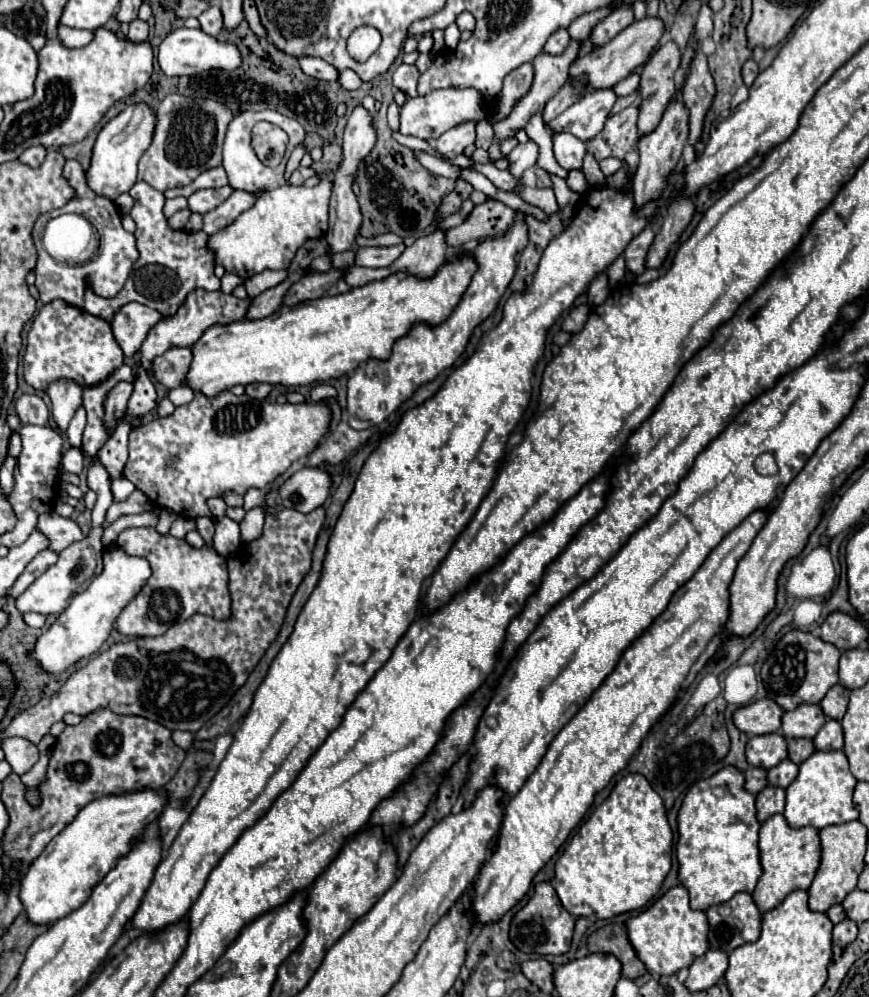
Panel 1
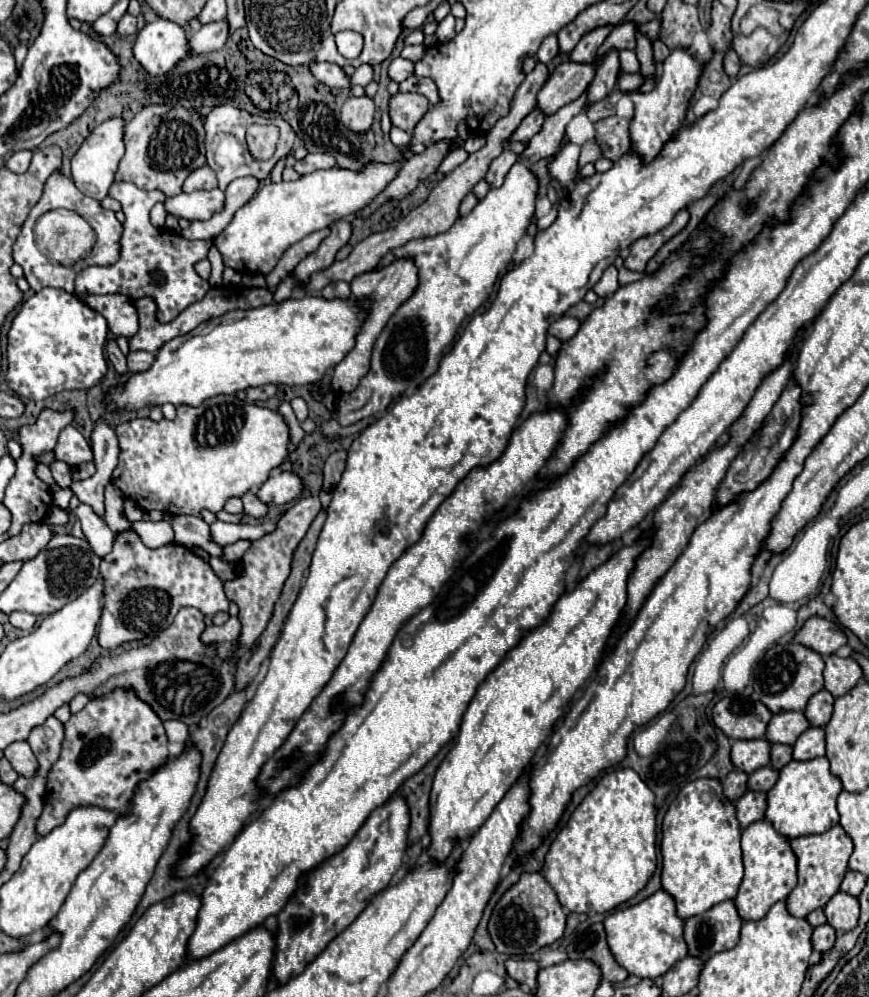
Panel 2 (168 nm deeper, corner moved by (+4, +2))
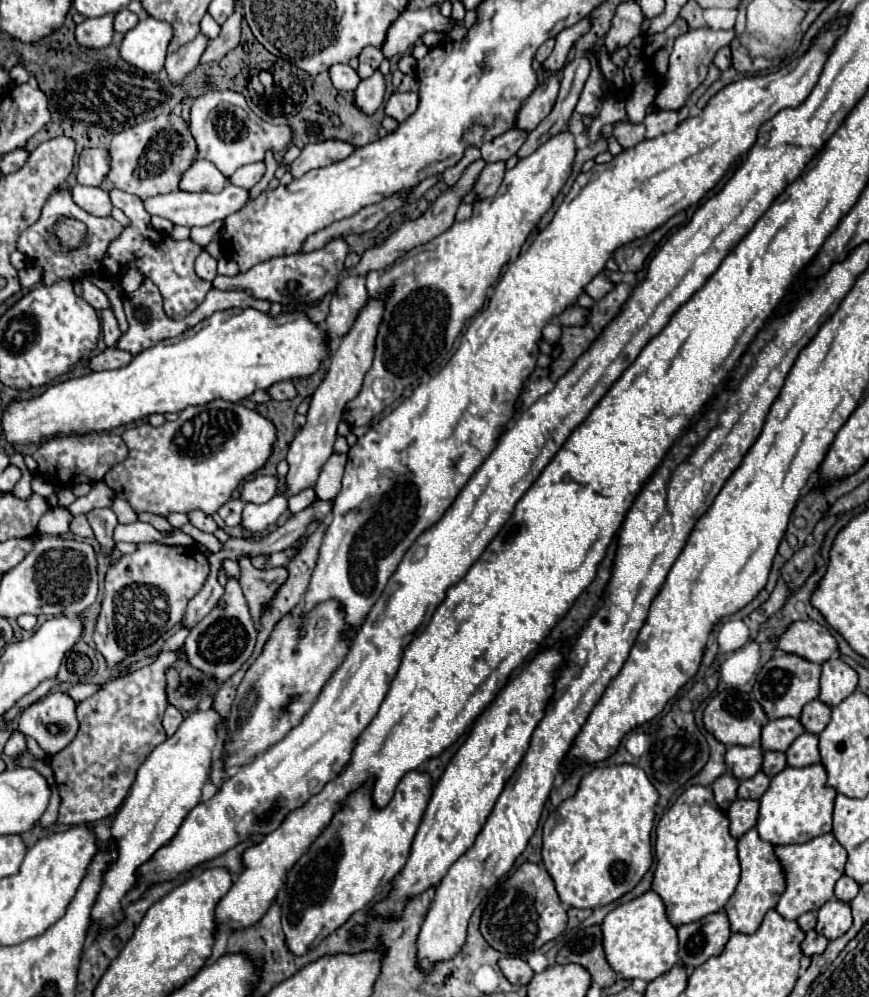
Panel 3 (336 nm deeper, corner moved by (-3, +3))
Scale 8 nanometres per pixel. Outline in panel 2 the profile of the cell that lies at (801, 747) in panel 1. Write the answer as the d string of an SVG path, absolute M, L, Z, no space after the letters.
M779 743L771 745L771 763L769 765L779 771L781 767L785 767L793 759L791 751L793 751L791 745L779 745Z

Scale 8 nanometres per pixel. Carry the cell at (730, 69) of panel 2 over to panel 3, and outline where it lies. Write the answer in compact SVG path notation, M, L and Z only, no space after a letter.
M724 46L724 48L720 48L720 52L714 56L714 64L716 64L720 70L728 70L728 68L732 68L730 46Z

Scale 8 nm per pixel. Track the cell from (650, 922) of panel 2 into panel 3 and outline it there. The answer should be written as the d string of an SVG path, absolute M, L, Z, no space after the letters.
M646 892L632 902L616 906L602 922L604 932L604 952L610 966L628 980L642 978L654 980L664 972L670 972L672 966L678 964L676 960L676 926L668 920L664 900L656 892Z

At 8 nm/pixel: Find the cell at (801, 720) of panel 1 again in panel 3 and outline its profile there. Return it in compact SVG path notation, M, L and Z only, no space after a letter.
M798 718L770 720L762 730L762 750L786 752L802 732L806 732L806 728L800 724Z

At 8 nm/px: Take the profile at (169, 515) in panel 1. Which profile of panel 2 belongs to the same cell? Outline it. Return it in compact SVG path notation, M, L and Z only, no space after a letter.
M135 521L135 523L131 523L129 529L135 531L141 537L141 541L153 549L175 541L173 527L167 521Z

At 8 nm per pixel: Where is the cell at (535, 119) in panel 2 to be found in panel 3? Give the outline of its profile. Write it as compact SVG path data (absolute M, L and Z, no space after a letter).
M512 128L504 134L500 134L498 138L482 144L482 158L486 162L496 162L496 160L508 160L510 156L514 156L520 146L524 144L524 140L528 138L528 130L520 130L520 128Z

